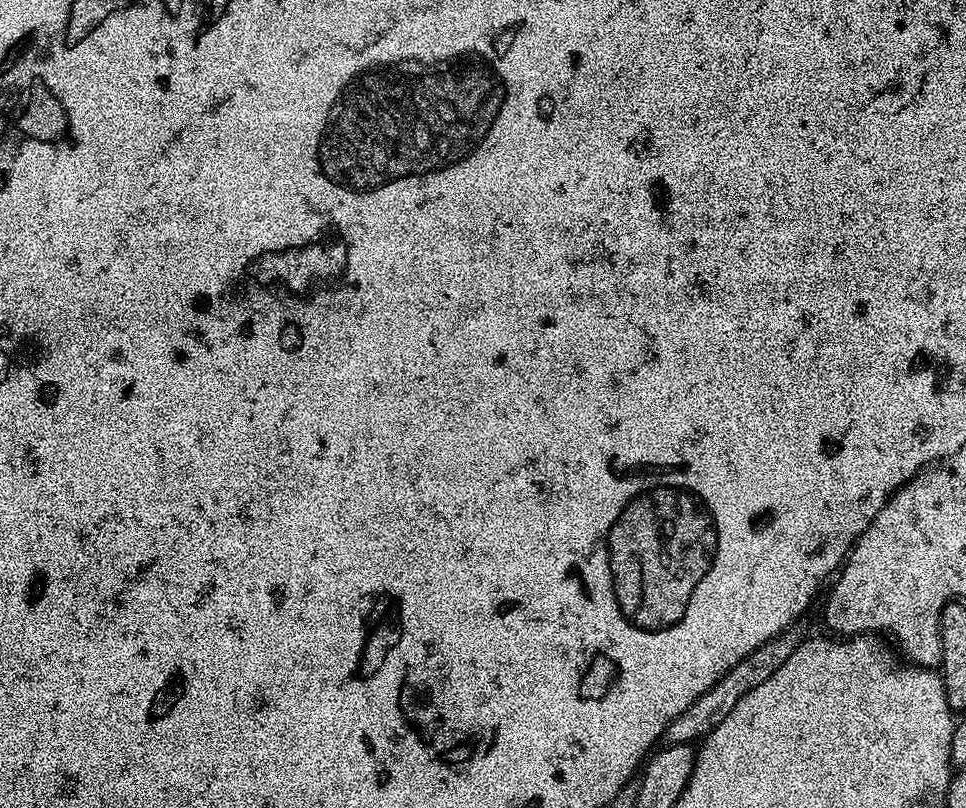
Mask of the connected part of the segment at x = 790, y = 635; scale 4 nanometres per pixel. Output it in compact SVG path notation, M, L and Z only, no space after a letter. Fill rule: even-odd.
M789 630L780 633L772 640L767 640L762 646L758 646L758 650L754 650L746 658L739 660L713 688L706 690L706 694L702 694L689 708L682 710L682 714L678 714L678 718L674 718L674 722L670 722L663 739L668 744L692 744L703 741L705 736L712 733L712 728L718 726L718 722L722 722L722 718L726 718L726 714L730 714L730 710L734 710L734 706L750 690L754 690L754 686L762 686L762 682L766 682L766 678L770 678L770 674L774 674L782 667L782 662L786 662L786 658L790 658L790 654L794 654L801 639L801 633Z

